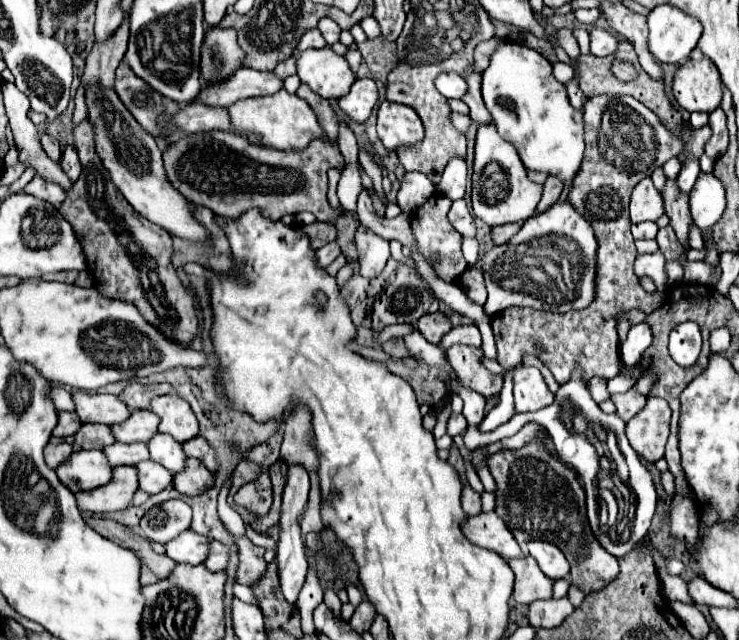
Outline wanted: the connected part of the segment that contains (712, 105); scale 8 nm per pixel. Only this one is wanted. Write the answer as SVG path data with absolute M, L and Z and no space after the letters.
M711 59L685 61L673 77L673 97L687 111L711 113L721 105L721 79Z

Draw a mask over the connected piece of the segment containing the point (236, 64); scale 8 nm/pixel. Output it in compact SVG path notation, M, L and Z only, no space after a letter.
M211 29L201 51L201 75L205 81L223 81L241 67L241 49L233 29Z

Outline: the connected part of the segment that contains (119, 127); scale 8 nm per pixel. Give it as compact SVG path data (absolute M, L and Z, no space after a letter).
M85 87L87 107L89 107L89 119L95 125L95 143L97 153L105 165L105 169L111 173L113 183L117 189L125 195L125 199L131 203L133 209L137 209L139 215L147 217L147 221L159 225L167 233L189 239L193 243L209 241L209 235L201 225L195 221L195 209L191 203L173 189L165 177L163 161L161 161L161 149L155 143L155 137L149 135L141 125L133 119L133 115L125 109L125 105L119 101L117 93L113 89L103 87Z

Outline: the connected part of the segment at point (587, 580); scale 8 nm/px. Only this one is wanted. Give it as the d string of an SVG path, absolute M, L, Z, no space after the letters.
M539 427L533 441L521 449L501 449L487 459L489 471L497 483L495 513L505 521L521 549L537 537L557 545L571 565L571 583L587 595L613 581L619 573L619 565L593 537L585 511L585 491L577 481L577 475L545 447L547 437L549 433Z

